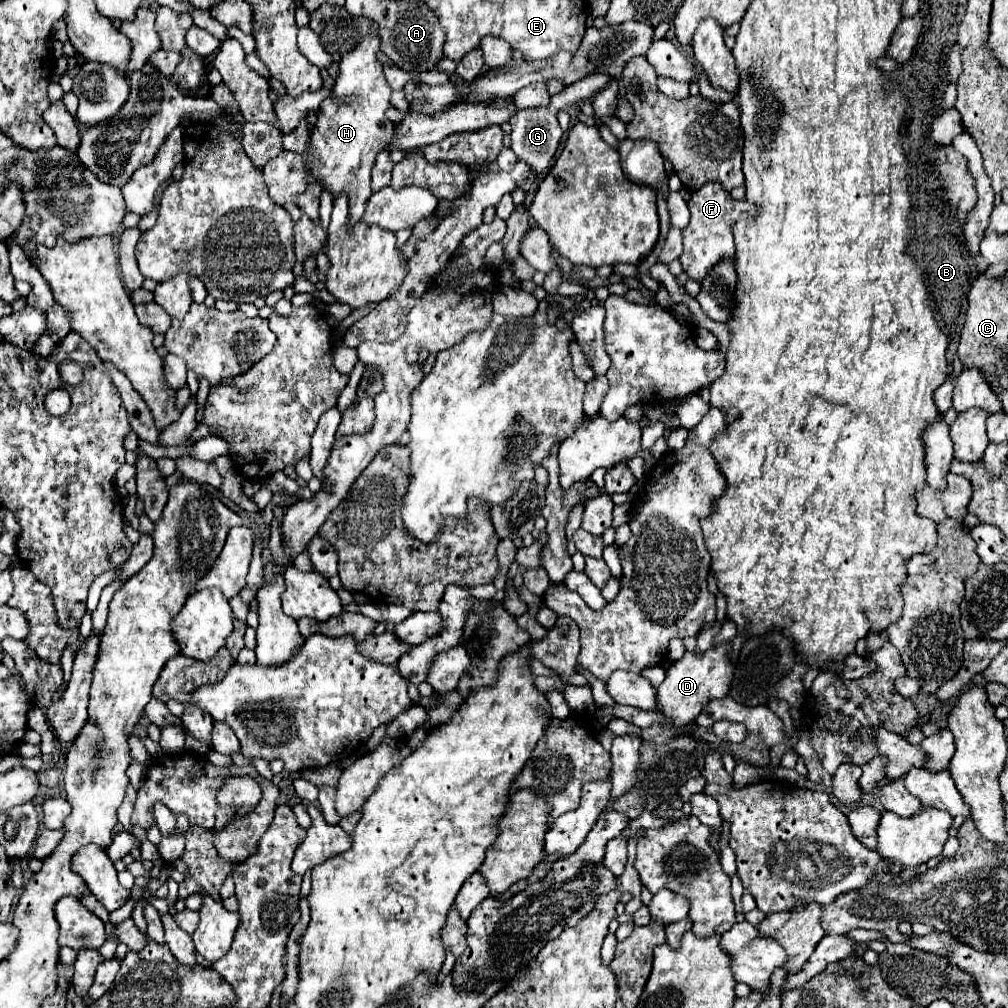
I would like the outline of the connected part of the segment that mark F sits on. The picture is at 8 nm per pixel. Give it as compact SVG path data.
M705 183L699 191L693 193L689 201L689 211L691 211L691 221L683 229L683 255L679 257L683 271L695 279L701 281L705 273L715 265L715 261L721 261L723 257L735 257L735 243L733 243L733 233L731 225L739 219L743 211L755 211L755 207L747 201L735 201L721 183Z

